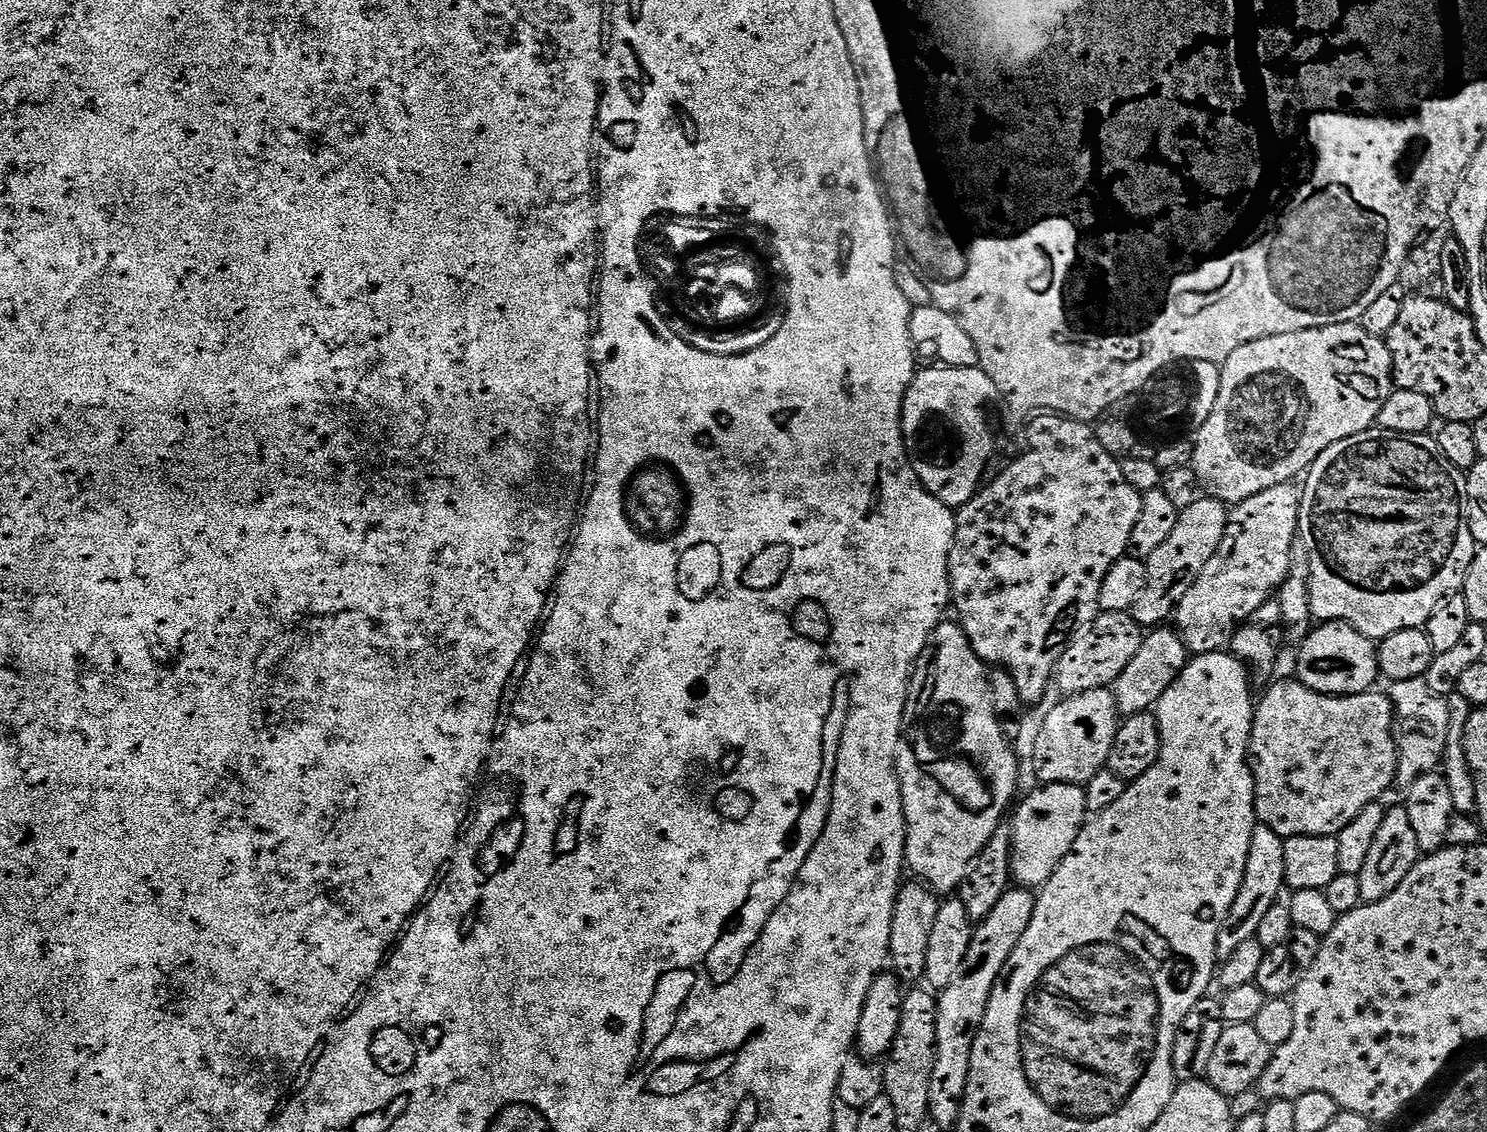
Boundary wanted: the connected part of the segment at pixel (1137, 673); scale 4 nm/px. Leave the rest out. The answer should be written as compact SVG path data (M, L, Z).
M1170 626L1155 627L1144 639L1142 646L1130 660L1114 685L1118 710L1121 715L1132 716L1153 709L1162 694L1172 687L1181 670L1190 659L1190 652L1179 631Z

